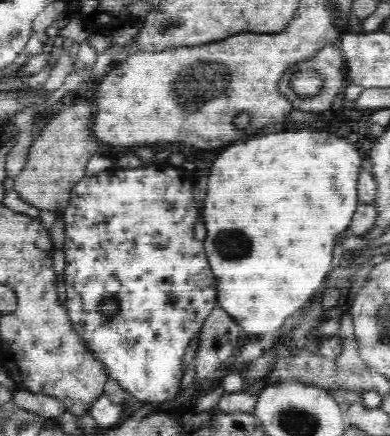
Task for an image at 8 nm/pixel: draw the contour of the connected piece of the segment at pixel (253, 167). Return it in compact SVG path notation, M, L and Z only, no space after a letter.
M301 128L291 132L271 132L267 136L253 136L245 142L235 142L233 146L225 148L211 166L209 172L209 194L205 200L205 224L207 224L207 236L204 241L204 250L208 256L208 262L215 276L217 286L217 299L219 304L226 310L247 333L267 334L284 328L290 316L293 316L303 306L311 302L317 290L324 284L325 277L333 267L333 248L339 236L349 228L351 218L359 206L357 198L357 180L363 170L363 156L357 144L341 144L341 136L331 134L327 130L313 130L313 128Z

